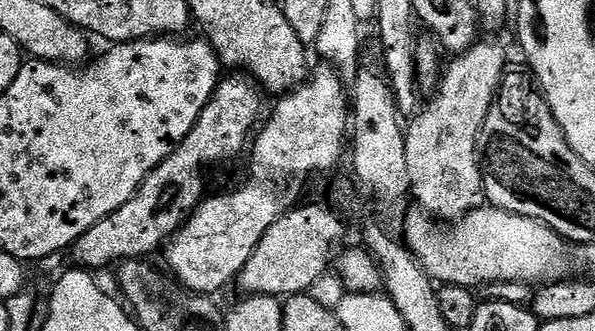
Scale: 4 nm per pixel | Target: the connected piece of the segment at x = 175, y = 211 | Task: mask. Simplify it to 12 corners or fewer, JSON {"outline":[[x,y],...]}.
{"outline":[[223,77],[192,132],[72,247],[91,272],[161,251],[245,146],[263,95]]}

